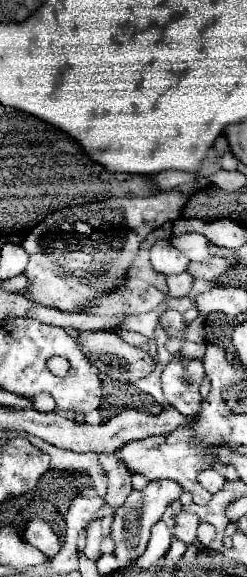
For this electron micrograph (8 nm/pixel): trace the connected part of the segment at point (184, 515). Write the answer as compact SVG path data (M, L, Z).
M181 509L177 515L174 535L187 545L196 542L199 518L189 510Z

